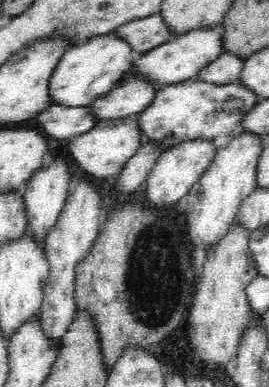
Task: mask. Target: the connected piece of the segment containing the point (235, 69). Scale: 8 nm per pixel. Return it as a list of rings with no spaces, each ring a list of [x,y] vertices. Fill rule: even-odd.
[[[224,51],[205,65],[196,77],[216,84],[228,84],[230,81],[238,79],[242,74],[244,62],[244,57],[238,53]]]

